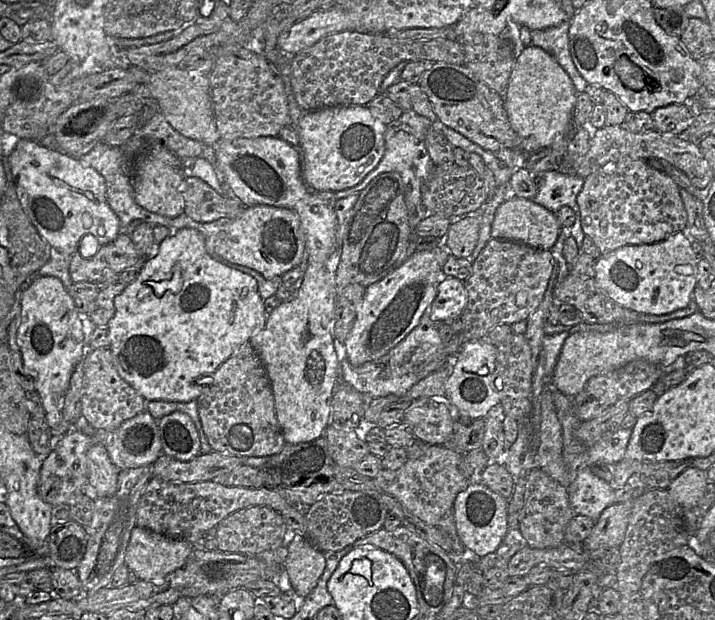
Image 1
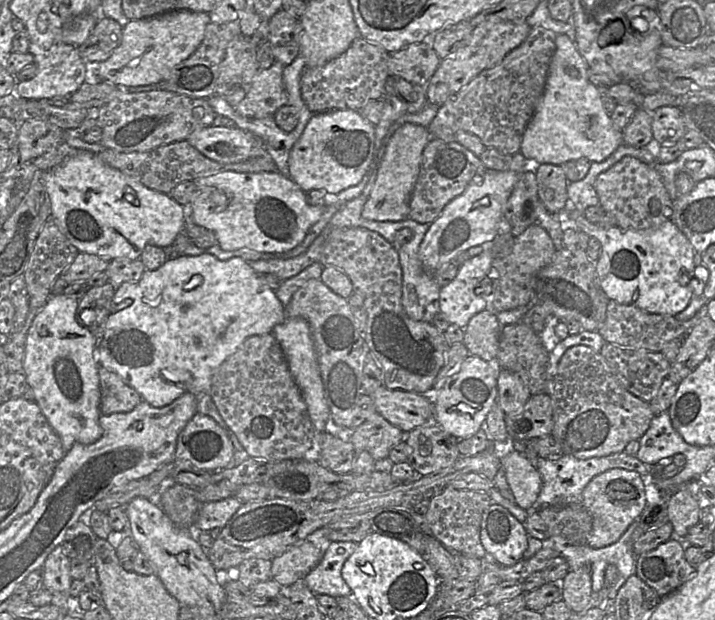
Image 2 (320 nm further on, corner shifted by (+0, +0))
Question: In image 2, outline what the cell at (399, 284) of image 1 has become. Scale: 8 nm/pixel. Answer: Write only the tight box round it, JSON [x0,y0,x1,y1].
[419,170,521,273]

